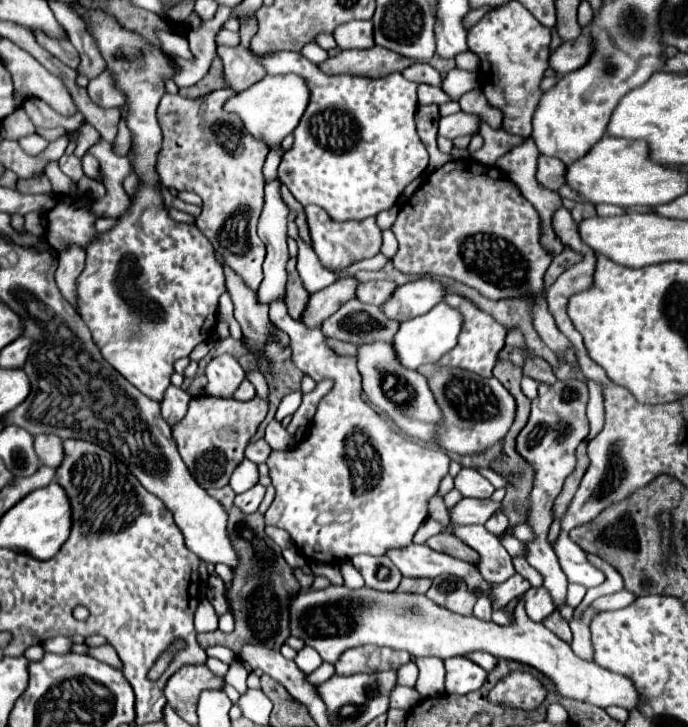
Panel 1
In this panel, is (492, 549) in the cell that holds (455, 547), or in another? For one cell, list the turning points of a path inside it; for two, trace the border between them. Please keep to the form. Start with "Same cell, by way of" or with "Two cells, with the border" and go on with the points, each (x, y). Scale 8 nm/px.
Two cells, with the border (452, 533), (455, 537), (462, 539), (463, 543), (477, 551), (480, 555), (478, 564)

